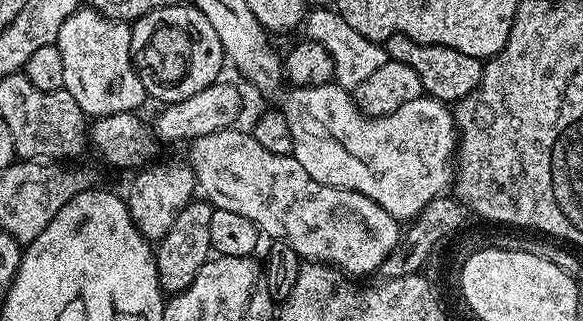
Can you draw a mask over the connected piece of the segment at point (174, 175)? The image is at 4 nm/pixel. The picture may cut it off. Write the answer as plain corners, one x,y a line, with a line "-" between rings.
186,159
167,160
164,164
152,162
136,171
131,180
131,189
125,192
127,209
137,230
149,242
158,242
173,230
177,214
185,210
197,192
195,171

